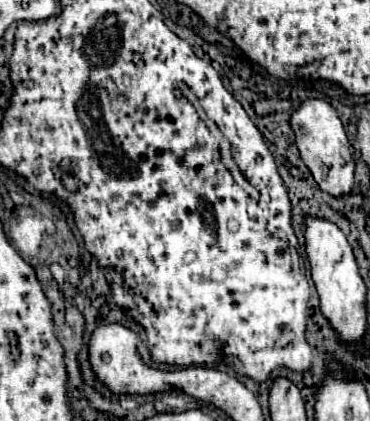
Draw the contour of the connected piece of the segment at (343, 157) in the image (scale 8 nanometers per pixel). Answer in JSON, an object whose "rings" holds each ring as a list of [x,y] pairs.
{"rings":[[[322,99],[304,101],[298,111],[292,115],[292,129],[296,135],[296,145],[300,149],[300,157],[310,169],[312,177],[320,185],[320,189],[332,197],[348,195],[354,187],[354,147],[350,145],[344,125],[336,113],[336,109]]]}

